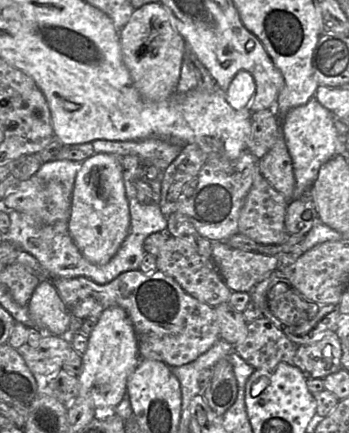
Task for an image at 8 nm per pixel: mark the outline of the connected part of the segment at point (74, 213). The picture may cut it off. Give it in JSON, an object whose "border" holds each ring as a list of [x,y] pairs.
{"border":[[[96,153],[81,162],[71,195],[68,229],[82,255],[98,265],[116,254],[130,229],[130,209],[122,176],[121,157]]]}

